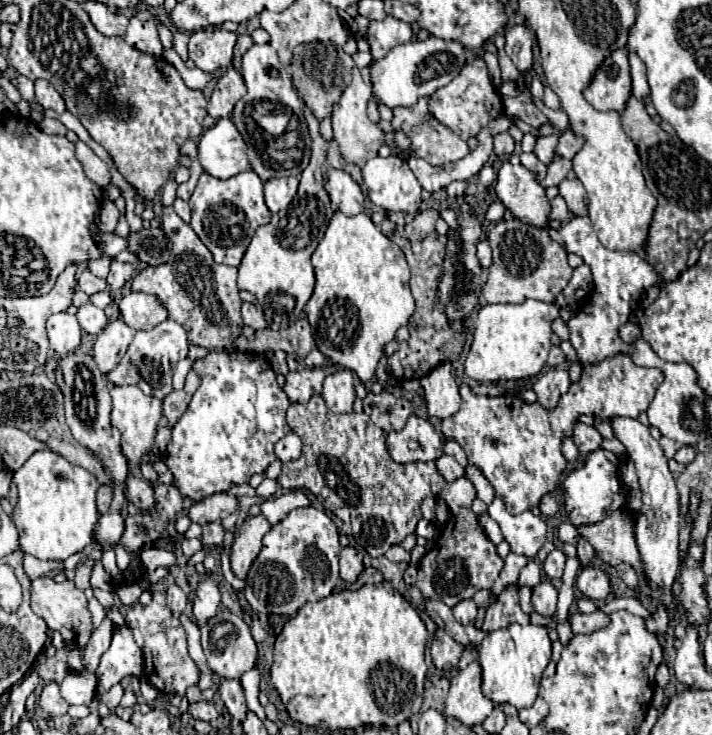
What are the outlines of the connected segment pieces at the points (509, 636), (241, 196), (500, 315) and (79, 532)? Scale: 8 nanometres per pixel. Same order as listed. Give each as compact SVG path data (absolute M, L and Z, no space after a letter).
M512 623L504 629L492 631L482 641L480 649L480 665L482 665L482 691L496 704L509 703L516 709L530 707L534 697L538 697L538 685L542 679L542 671L546 669L552 649L548 639L548 629L556 627L556 623L548 627L538 625L518 625Z
M242 171L226 181L216 179L208 173L200 175L200 181L190 197L192 209L192 229L200 237L200 241L210 249L216 263L238 267L254 231L260 225L266 225L272 213L264 203L264 183L254 171Z
M526 299L520 305L484 305L474 321L472 347L464 363L464 373L480 383L536 377L548 359L552 321L558 315L560 309L556 305L536 299Z
M36 451L18 471L14 471L10 485L10 503L14 507L12 521L20 533L20 549L38 559L68 559L70 555L82 551L94 541L94 525L98 523L98 511L94 503L94 495L100 483L86 469L72 465L62 455L52 451Z

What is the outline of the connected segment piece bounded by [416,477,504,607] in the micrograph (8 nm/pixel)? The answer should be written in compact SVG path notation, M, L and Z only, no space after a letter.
M460 477L452 483L446 483L440 497L448 505L450 517L434 549L430 549L420 561L416 587L424 599L442 601L448 607L454 607L462 599L472 599L478 589L492 589L504 567L504 561L496 553L496 545L486 537L486 533L482 533L482 525L478 525L478 517L472 511L472 501L476 499L474 483L468 477Z

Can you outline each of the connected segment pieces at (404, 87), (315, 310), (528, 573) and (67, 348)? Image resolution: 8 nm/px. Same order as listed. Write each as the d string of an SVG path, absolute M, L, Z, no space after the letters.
M428 37L426 41L410 41L394 47L382 61L376 61L372 71L372 93L380 105L412 107L420 97L432 97L440 87L448 85L466 65L466 47L458 41Z
M336 211L324 239L312 253L312 265L316 287L304 313L312 325L316 347L332 363L352 369L362 383L368 383L376 375L382 347L394 339L396 329L406 325L414 313L406 257L366 213L346 217Z
M528 561L528 565L520 571L520 577L518 577L518 585L528 585L528 587L534 587L540 583L540 567L534 563L534 561Z
M66 311L54 313L46 323L46 331L50 337L50 347L58 355L68 355L80 345L80 325L76 321L76 315L70 315Z

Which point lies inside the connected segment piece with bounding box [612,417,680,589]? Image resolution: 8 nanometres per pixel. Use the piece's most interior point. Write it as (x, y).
(657, 525)

